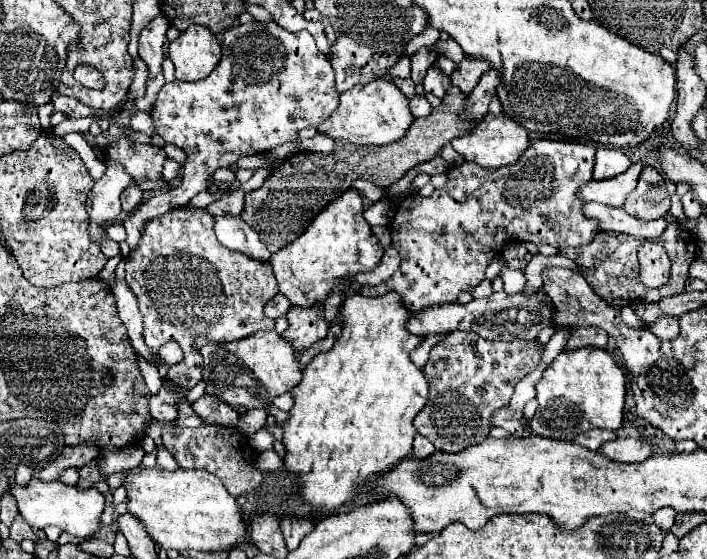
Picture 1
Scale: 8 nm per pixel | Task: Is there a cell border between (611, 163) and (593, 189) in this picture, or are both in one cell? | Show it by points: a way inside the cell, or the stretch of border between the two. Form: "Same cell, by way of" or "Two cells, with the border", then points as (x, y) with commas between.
Two cells, with the border (593, 177), (596, 180), (613, 178), (628, 170), (633, 164)

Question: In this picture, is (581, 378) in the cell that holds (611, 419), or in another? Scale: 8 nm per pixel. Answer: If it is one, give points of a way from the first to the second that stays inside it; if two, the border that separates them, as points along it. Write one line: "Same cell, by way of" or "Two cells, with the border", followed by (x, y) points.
Same cell, by way of (602, 409)

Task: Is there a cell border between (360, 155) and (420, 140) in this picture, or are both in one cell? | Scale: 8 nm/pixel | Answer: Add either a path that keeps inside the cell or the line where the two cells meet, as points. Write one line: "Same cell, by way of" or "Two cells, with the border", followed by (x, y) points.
Same cell, by way of (392, 152)

